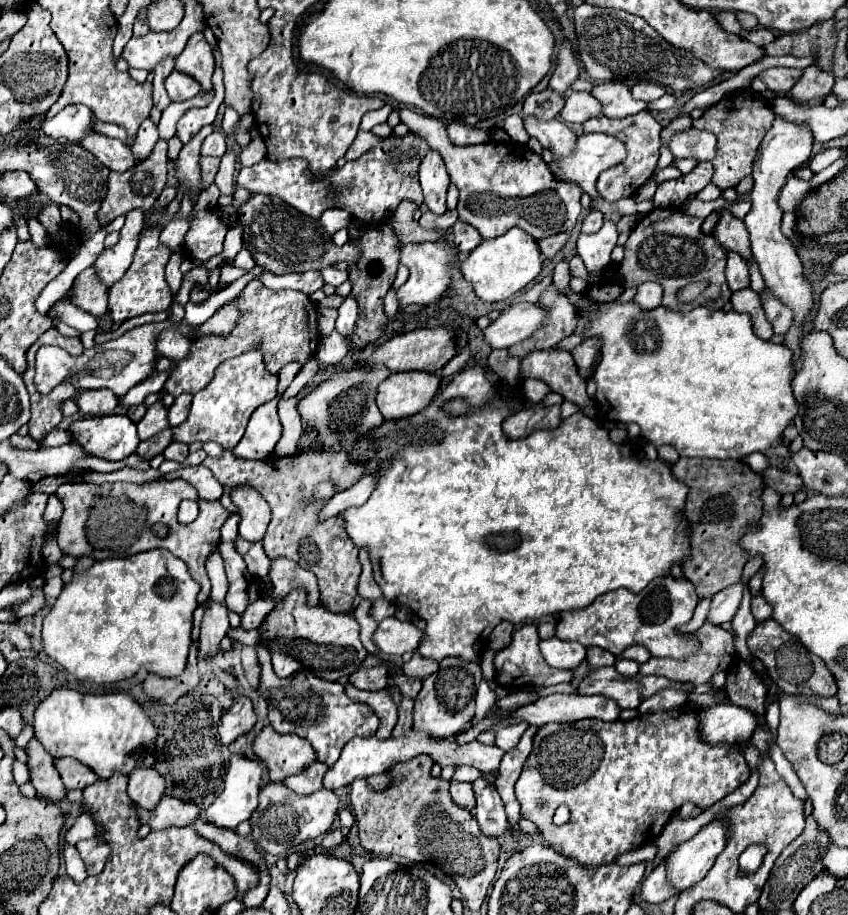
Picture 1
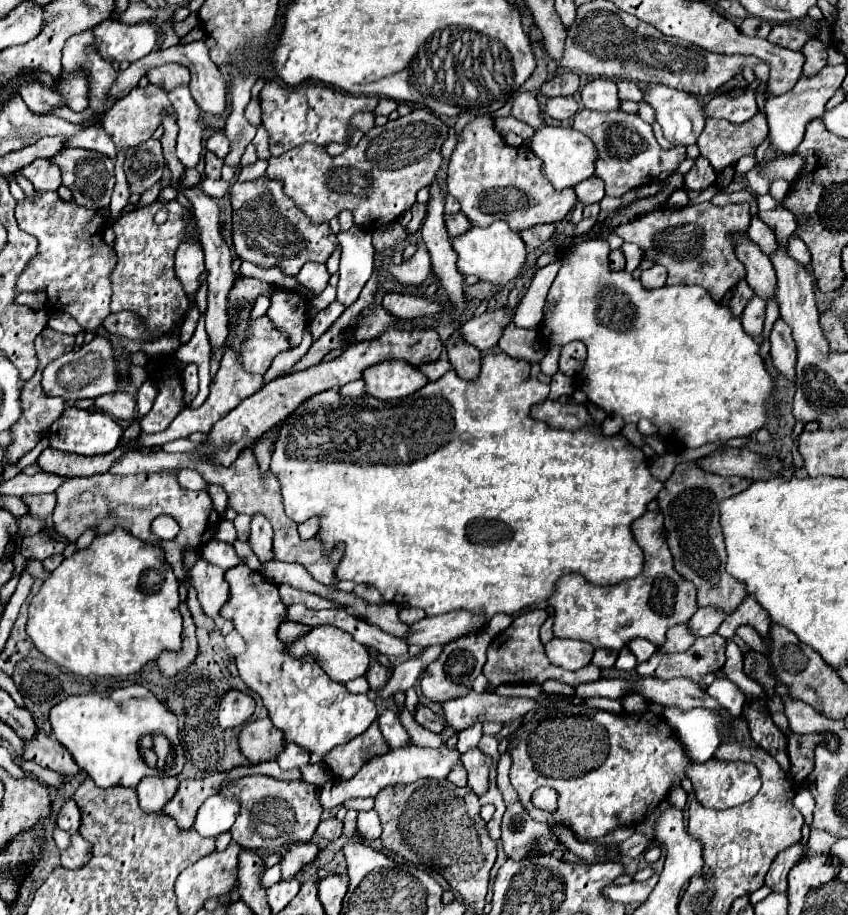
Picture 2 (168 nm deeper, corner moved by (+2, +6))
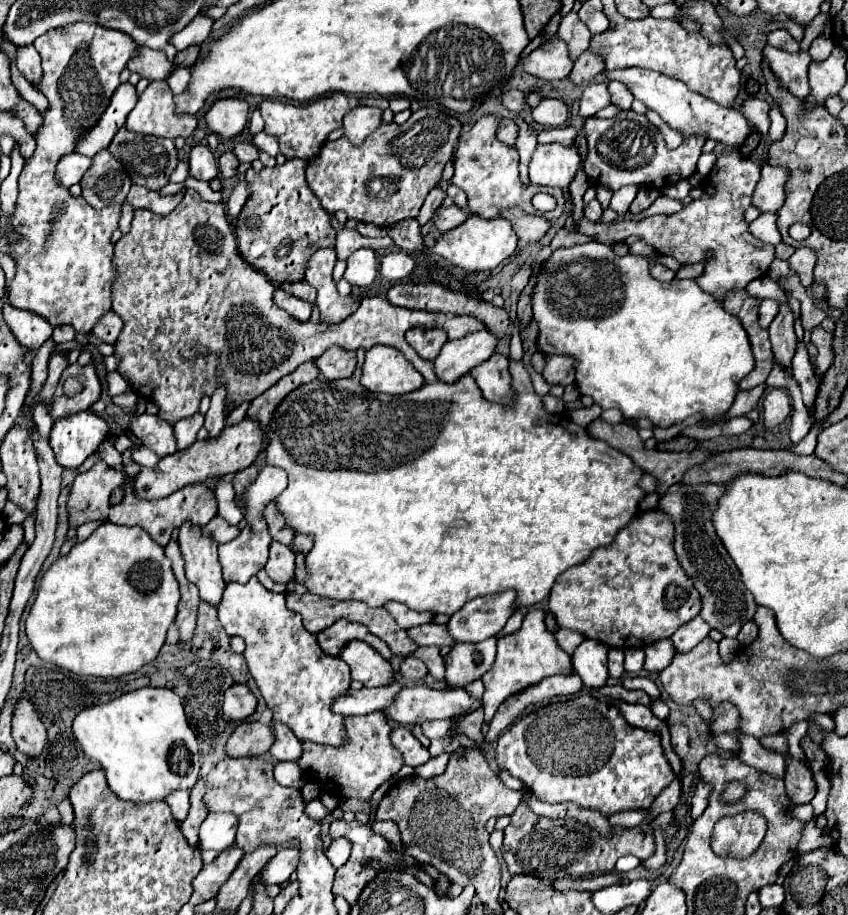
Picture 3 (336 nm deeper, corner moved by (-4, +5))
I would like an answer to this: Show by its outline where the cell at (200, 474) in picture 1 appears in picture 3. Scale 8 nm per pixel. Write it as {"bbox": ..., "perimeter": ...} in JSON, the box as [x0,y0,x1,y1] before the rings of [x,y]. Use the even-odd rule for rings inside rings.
{"bbox":[218,577,350,745],"perimeter":[[[252,577],[248,583],[228,583],[222,595],[222,603],[218,605],[218,619],[224,625],[228,635],[240,635],[246,641],[244,659],[248,663],[250,675],[254,677],[266,705],[274,713],[274,723],[288,725],[300,741],[312,741],[320,745],[344,745],[344,717],[332,711],[332,699],[344,695],[350,689],[350,669],[340,657],[330,657],[320,651],[316,643],[316,635],[304,631],[300,615],[296,611],[288,611],[286,593],[268,591],[258,577]]]}

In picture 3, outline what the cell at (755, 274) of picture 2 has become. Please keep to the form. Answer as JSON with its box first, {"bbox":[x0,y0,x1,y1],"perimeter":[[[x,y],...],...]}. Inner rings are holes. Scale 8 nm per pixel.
{"bbox":[770,303,796,371],"perimeter":[[[780,303],[778,315],[774,317],[774,323],[770,323],[770,341],[772,351],[778,363],[782,363],[790,371],[790,361],[796,347],[796,333],[794,333],[794,313],[788,303]]]}

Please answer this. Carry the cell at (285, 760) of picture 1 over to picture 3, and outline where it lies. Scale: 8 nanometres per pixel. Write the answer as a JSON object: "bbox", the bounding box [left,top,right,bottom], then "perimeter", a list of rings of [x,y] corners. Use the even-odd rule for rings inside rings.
{"bbox":[226,721,274,757],"perimeter":[[[260,721],[240,723],[226,743],[228,757],[260,757],[270,751],[274,743],[272,727]]]}

